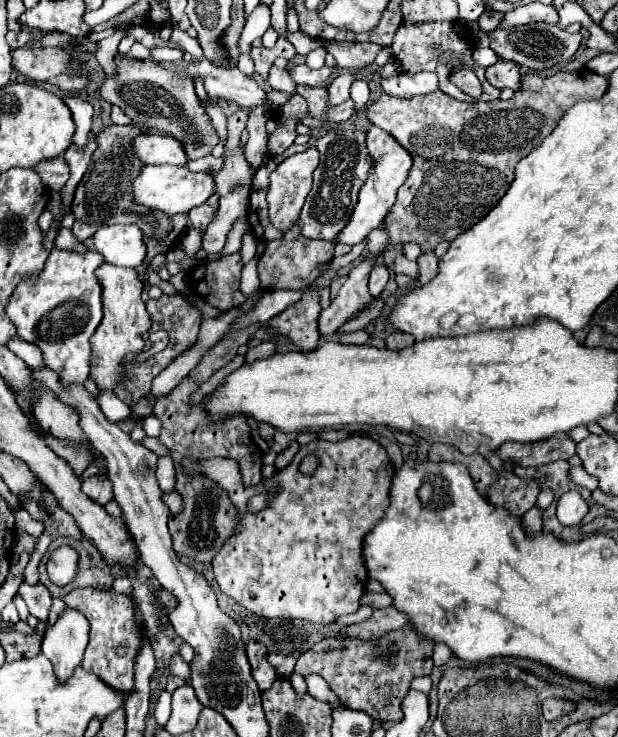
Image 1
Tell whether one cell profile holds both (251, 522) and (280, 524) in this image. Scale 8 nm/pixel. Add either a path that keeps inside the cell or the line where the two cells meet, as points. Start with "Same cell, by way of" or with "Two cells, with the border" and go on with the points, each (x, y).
Same cell, by way of (250, 525), (262, 532)

